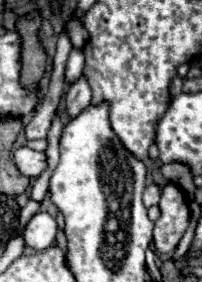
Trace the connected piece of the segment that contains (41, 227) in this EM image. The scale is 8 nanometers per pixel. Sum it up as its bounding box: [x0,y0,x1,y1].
[24,212,58,250]

